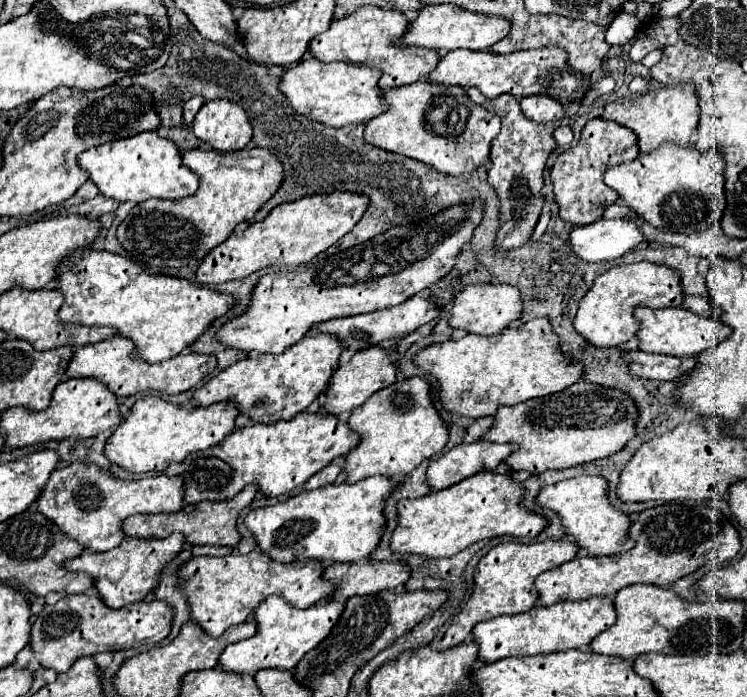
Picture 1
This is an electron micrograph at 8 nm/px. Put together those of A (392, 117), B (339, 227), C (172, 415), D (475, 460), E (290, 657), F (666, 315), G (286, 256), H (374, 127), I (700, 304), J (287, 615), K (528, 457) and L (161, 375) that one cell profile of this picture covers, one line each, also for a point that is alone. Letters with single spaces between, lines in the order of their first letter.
A H
B G
C
D
E J
F
I
K
L

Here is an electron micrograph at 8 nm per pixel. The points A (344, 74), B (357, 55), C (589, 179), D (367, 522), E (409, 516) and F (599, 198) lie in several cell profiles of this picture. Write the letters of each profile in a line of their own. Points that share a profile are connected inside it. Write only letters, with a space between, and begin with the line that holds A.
A
B
C F
D
E

